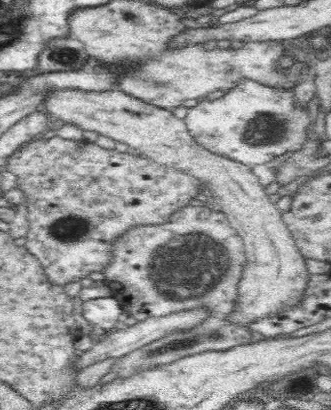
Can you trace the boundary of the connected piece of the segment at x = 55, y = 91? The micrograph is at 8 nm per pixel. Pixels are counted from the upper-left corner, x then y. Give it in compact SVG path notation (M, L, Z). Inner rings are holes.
M52 87L52 90L44 96L42 108L50 118L62 120L80 130L96 132L102 136L108 136L116 142L122 142L129 148L141 150L142 156L147 157L155 164L165 165L190 174L202 181L202 184L210 190L211 200L220 206L220 210L227 216L231 226L237 229L238 236L241 236L246 244L247 262L241 273L240 286L238 286L238 308L234 314L228 315L247 326L248 323L264 315L275 313L293 305L299 301L307 276L310 274L306 269L304 257L297 251L292 235L287 231L282 212L270 201L263 186L260 186L257 176L251 171L250 166L236 162L211 152L203 147L196 137L190 134L185 119L177 118L171 111L152 106L143 100L134 98L117 88L106 89L105 91L82 90L76 87Z

